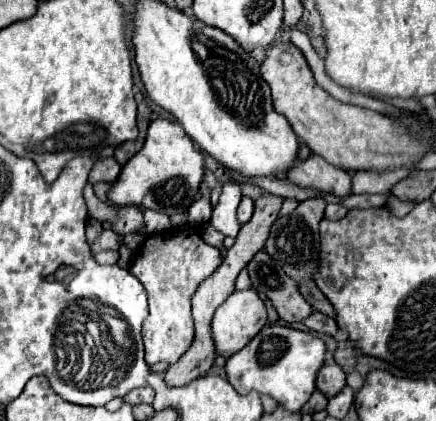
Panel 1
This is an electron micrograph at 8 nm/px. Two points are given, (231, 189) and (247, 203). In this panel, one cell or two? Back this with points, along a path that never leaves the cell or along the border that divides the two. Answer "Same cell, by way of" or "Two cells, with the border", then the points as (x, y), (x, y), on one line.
Two cells, with the border (242, 225), (239, 222), (239, 219), (237, 218), (237, 210), (239, 204), (241, 203), (242, 197), (244, 196)

